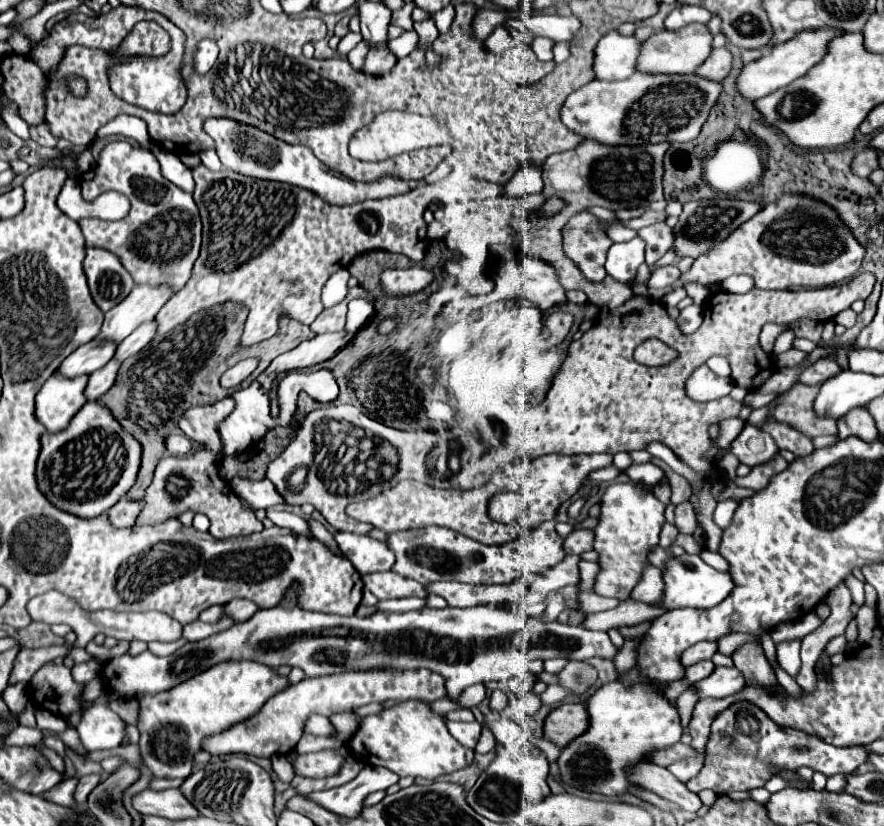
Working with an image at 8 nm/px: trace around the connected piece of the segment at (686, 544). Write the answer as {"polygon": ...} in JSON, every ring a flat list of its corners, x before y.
{"polygon":[[679,534,671,546,681,546,687,554,699,554,699,552,703,550,703,548,693,540,693,536,687,536,687,534]]}

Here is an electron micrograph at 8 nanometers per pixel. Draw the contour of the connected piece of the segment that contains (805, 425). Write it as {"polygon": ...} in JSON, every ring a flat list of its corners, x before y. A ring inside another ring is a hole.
{"polygon":[[793,386,781,400,781,404,771,412,777,422,789,424,791,428,803,432,805,436,819,436,819,434,837,434,835,420,823,420,823,424,811,412,813,400,819,392,819,386]]}

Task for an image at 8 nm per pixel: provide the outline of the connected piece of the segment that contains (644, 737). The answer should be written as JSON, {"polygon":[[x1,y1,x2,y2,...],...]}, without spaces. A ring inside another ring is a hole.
{"polygon":[[609,682,603,684,593,696,589,696,585,708,589,714,589,728,581,736,573,738,561,750,557,760,563,784,579,790,597,792,603,796,621,796,629,786,629,770,647,760,649,754,673,746,683,734,677,708,673,704,667,704,667,700,663,700,663,696,655,692,655,688,623,688,623,684,619,682]]}

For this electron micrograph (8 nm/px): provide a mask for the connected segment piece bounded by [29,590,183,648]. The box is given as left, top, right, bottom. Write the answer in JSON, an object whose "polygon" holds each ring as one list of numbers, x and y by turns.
{"polygon":[[45,592,41,596,35,596,29,600,29,614,35,622,45,622,45,624,67,624,71,630,77,634,75,646,85,648,87,642,93,640,95,634,105,634,113,636,117,640,159,640,159,642,173,642,181,638,181,624,177,620,171,620,165,612,113,612,113,610,101,610,101,612,87,612,83,610,75,600,69,596,63,596,61,592]]}

